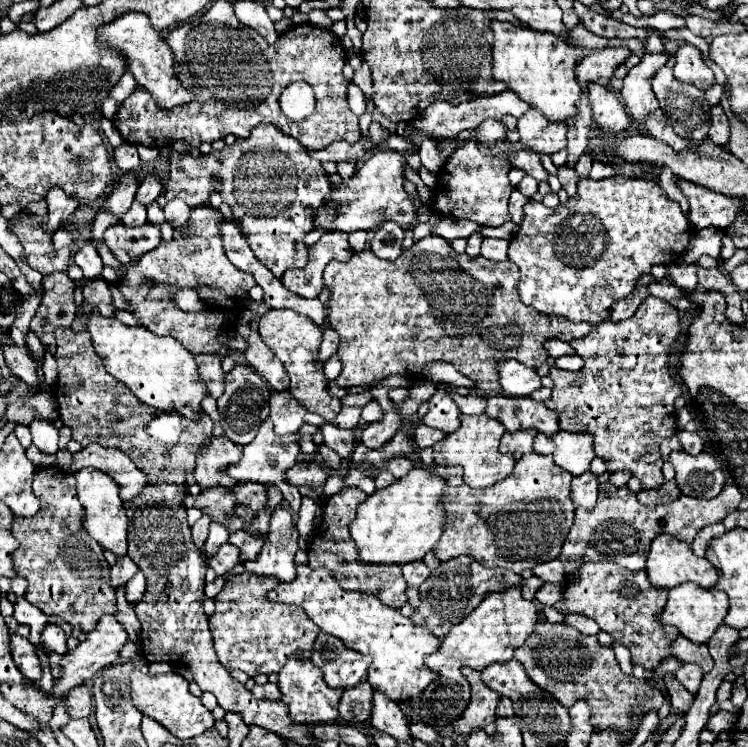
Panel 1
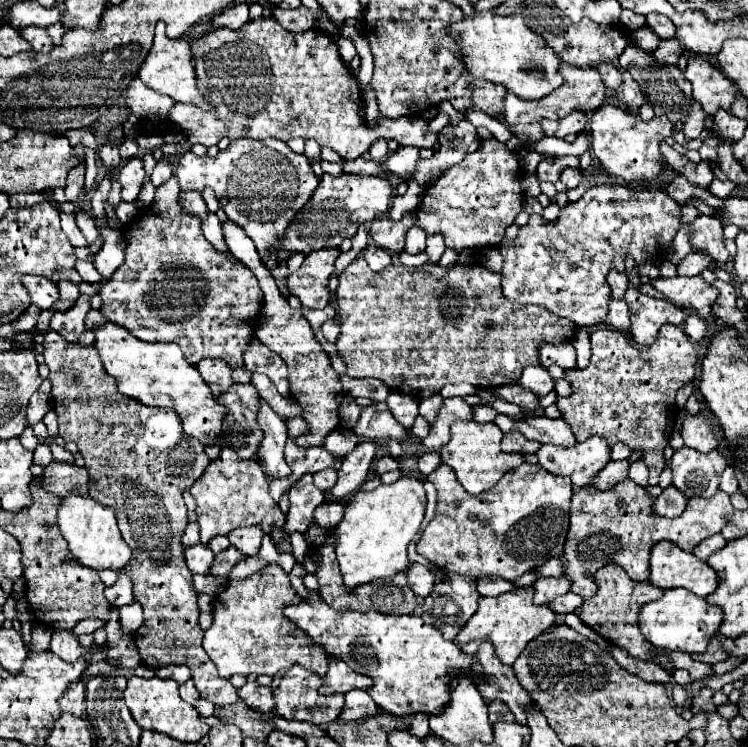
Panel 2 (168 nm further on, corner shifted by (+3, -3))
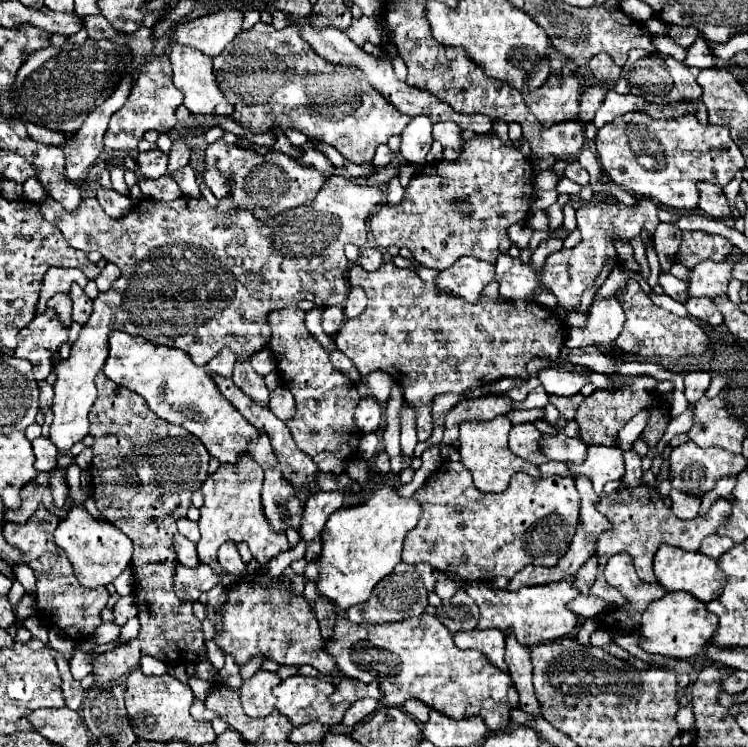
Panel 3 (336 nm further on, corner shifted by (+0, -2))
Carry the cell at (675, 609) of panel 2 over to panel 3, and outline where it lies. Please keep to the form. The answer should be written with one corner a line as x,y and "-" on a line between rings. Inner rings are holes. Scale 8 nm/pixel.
684,591
666,593
662,599
652,601
644,611
640,621
640,647
646,653
672,657
672,659
690,659
698,655
710,641
710,637
718,629
718,619
712,615
704,603
700,603
694,595

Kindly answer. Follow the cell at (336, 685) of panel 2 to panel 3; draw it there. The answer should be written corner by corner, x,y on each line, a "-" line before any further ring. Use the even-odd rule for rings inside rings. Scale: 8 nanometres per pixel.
342,677
336,691
334,691
334,695
330,699
332,699
332,703
342,703
342,701
354,703
354,701
364,699
364,697
372,697
372,699
380,701
382,693
380,693
378,683
370,683
370,687
366,687
364,683
356,683
354,679

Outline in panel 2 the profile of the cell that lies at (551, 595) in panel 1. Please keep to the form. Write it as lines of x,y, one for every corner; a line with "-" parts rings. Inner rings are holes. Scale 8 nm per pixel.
563,594
563,596
557,596
555,600
549,602
551,610
557,612
557,614
567,614
567,612
575,612
579,606
583,604
583,598
577,596
577,594

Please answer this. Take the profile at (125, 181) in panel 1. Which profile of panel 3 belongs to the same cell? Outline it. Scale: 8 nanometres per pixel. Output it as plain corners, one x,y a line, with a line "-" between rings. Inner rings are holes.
152,149
152,151
146,151
146,153
140,153
138,155
138,167
140,171
150,177
150,179
158,179
166,173
166,167
168,167
168,155
162,153
160,149

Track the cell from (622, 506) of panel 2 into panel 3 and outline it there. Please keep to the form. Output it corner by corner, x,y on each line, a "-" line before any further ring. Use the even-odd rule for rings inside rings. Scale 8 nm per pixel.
650,485
620,489
616,493
616,497
602,495
602,499
596,505
598,505
598,511
612,521
614,527
612,527
612,531
606,531
606,535
600,535
600,539
598,539
596,555
600,557
600,569
598,569
598,579
590,589
590,595
602,597
602,599
606,599
608,603
612,603
616,607
622,607
626,603
626,597
616,593
616,589
612,589
612,585
608,585
604,575
602,575
602,571
604,571
604,567
606,567
606,563
612,555
626,551
634,559
634,567
636,567
638,577
644,583
654,583
650,579
650,575
652,575
652,557
654,557
654,553
658,551
658,547
662,543
676,545
676,547
688,549
688,551
698,551
702,539
716,533
716,527
720,523
724,523
724,519
728,519
728,515
730,515
730,501
718,499
718,501
714,501
714,505
710,507
706,517
696,517
696,519
690,519
690,521
682,521
670,511
670,507
664,505
658,491

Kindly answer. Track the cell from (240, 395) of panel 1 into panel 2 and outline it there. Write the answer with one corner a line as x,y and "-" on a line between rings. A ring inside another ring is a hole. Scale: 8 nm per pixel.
251,382
233,384
219,402
227,408
223,418
223,444
233,448
237,456
253,460
257,456
257,444
263,440
263,432
257,424
261,406
257,388

